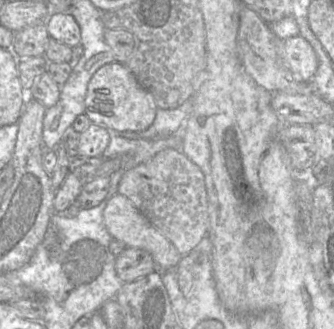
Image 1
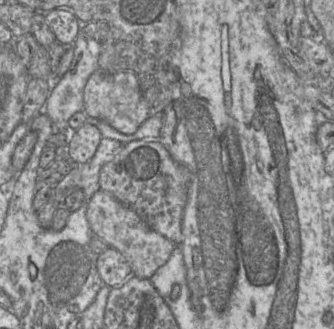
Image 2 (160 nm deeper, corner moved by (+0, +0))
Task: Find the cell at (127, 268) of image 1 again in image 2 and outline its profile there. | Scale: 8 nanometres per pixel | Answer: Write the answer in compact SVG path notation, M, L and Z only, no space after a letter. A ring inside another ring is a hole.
M112 247L98 255L96 265L102 281L110 288L122 285L133 276L126 258Z

